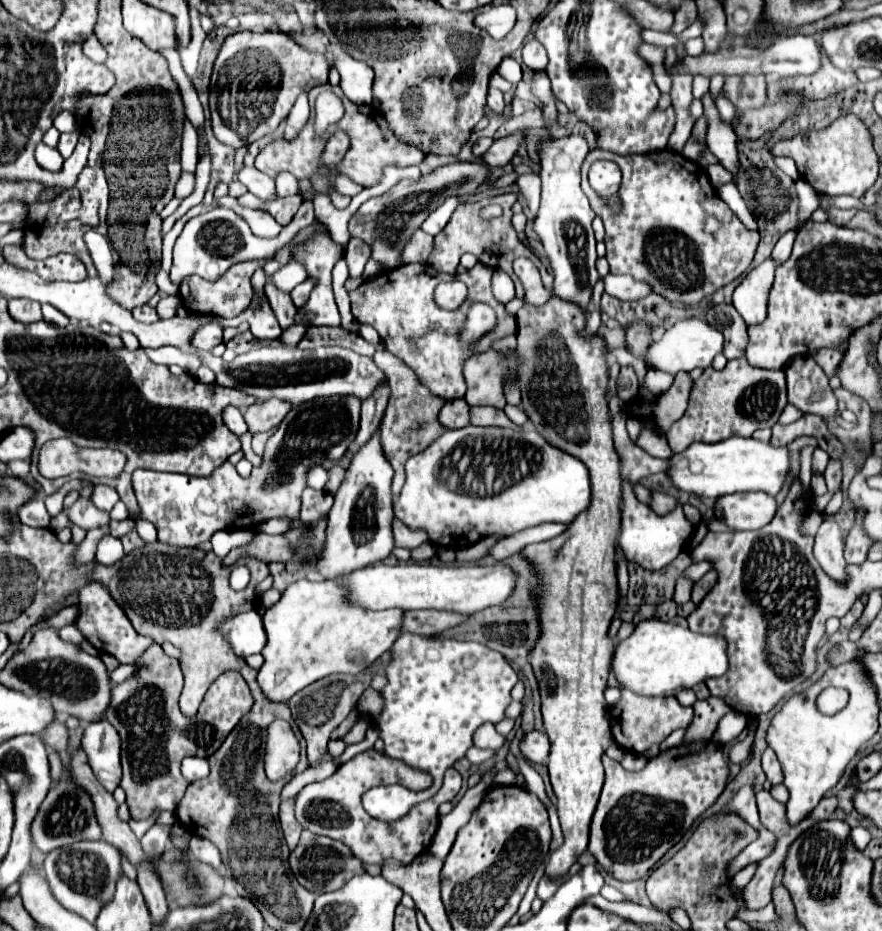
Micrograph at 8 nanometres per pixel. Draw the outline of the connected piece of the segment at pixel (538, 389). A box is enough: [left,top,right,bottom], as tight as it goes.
[517,298,621,880]

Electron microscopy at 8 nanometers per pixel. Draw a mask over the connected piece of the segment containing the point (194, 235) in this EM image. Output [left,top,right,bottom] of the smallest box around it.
[169,200,315,284]

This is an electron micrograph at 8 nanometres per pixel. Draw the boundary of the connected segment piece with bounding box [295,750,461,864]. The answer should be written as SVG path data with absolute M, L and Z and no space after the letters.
M367 750L351 758L349 762L341 764L331 778L323 782L307 784L295 798L295 818L305 830L313 834L341 840L365 864L381 864L385 862L385 858L411 862L431 846L431 840L439 826L437 808L439 804L453 800L457 796L457 792L461 790L461 774L455 768L449 768L445 772L443 785L437 796L429 799L429 802L423 802L421 806L415 806L405 818L401 818L401 822L393 822L393 826L385 826L385 822L377 822L369 818L369 814L365 814L361 806L361 794L381 784L429 788L433 784L433 778L421 770L415 770L399 762L397 758L389 758L385 752Z

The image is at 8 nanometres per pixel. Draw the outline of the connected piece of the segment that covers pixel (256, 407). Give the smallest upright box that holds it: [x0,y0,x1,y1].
[245,398,293,432]

